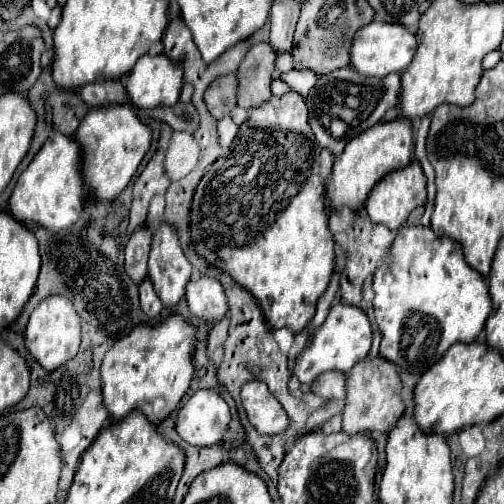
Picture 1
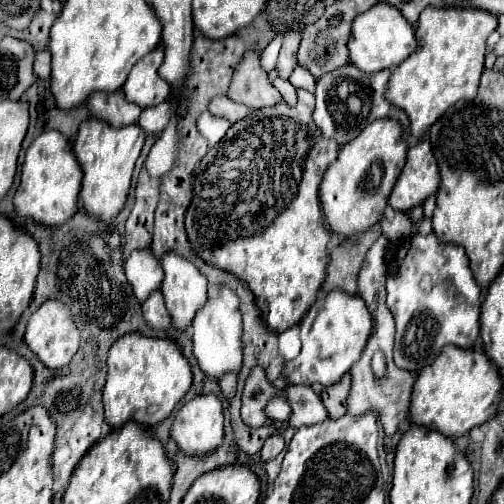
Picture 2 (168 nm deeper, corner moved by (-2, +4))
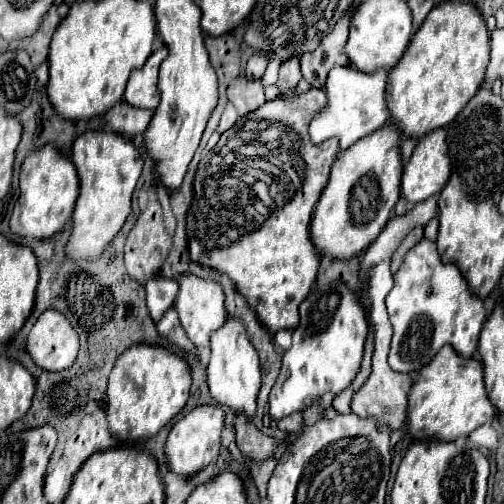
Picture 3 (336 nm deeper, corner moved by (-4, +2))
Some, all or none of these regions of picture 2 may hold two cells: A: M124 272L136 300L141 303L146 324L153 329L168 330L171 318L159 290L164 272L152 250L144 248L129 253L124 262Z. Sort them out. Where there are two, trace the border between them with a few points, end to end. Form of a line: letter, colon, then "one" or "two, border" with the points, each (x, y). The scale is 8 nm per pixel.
A: two, border (158, 289), (154, 289), (143, 301), (143, 304)

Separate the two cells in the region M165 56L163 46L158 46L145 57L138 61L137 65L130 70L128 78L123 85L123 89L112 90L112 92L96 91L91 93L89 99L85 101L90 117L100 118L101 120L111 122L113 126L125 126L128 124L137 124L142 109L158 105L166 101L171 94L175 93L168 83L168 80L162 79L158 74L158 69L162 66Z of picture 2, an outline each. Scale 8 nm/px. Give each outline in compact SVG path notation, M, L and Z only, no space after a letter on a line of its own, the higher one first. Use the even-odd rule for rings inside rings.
M158 46L138 61L130 70L123 85L124 94L129 102L135 102L142 109L158 105L175 93L168 83L158 74L165 56L163 46Z
M123 89L112 92L96 91L85 101L90 117L111 122L113 126L137 124L142 108L135 102L129 102Z

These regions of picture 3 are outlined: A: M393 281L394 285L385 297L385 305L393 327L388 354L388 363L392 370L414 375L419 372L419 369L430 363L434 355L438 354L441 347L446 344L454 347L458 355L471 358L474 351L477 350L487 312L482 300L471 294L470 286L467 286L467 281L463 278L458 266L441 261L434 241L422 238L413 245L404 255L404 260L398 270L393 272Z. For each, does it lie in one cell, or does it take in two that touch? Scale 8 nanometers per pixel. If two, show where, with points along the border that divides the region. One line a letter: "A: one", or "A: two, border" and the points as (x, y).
A: one

